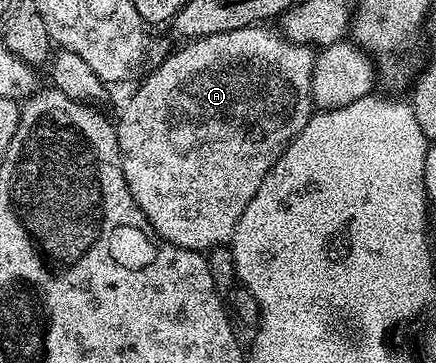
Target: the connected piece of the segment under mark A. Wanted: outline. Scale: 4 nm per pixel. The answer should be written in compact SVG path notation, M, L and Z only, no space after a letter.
M266 24L245 26L219 34L209 34L203 38L195 38L182 44L175 54L170 54L142 83L138 91L126 102L122 115L116 118L118 132L118 151L122 157L124 180L132 192L138 207L148 216L155 235L166 242L185 250L209 252L215 246L226 246L233 239L234 229L244 216L244 208L256 196L256 188L264 180L264 176L276 164L276 160L288 148L288 144L308 124L314 101L312 100L312 68L314 67L315 51L308 46L301 46L282 37L277 29L269 30Z

